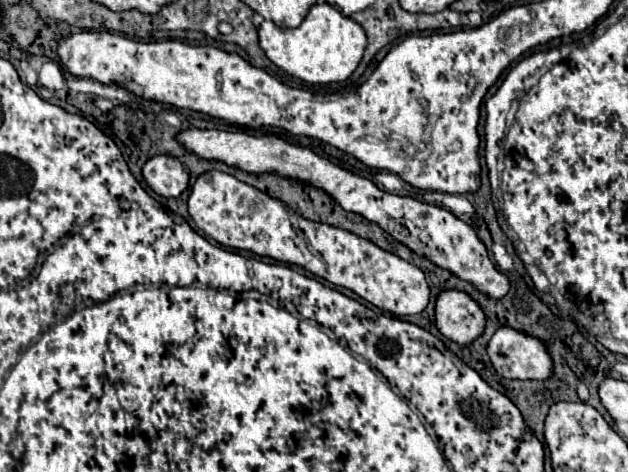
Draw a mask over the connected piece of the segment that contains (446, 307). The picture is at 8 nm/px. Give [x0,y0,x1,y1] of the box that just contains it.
[436,290,484,340]

